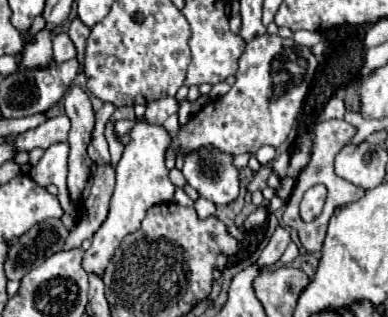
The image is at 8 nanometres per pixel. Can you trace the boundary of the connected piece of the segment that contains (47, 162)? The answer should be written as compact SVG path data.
M59 142L45 150L43 158L29 170L29 176L39 186L57 186L60 205L65 213L68 213L73 220L79 218L77 206L69 200L66 179L67 179L67 144Z

